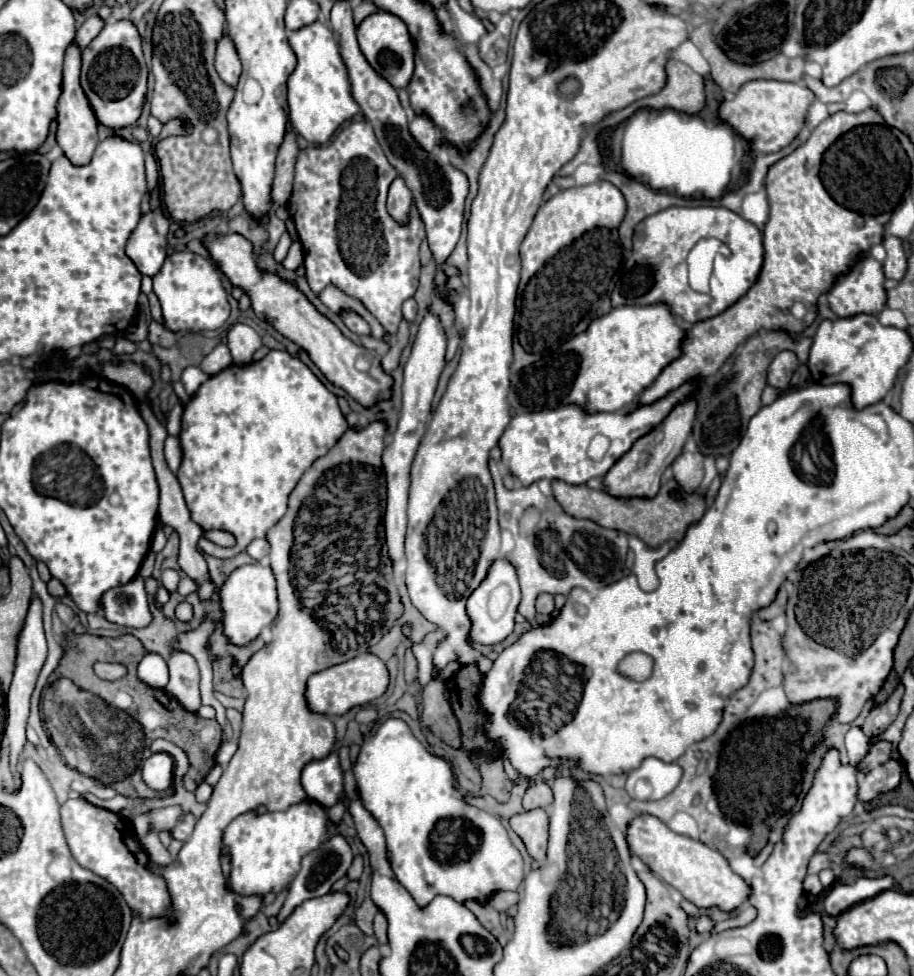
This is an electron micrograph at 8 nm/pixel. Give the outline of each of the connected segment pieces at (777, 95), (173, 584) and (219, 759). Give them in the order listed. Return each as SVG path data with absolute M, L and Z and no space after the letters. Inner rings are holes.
M753 80L739 88L733 100L723 100L719 118L733 126L751 146L753 152L769 154L785 148L803 128L807 108L813 104L813 92L801 84L781 80Z
M163 570L161 582L163 582L163 586L165 586L169 592L175 592L175 588L177 588L177 584L179 584L179 574L177 574L175 570Z
M229 741L222 743L215 756L215 762L219 765L227 765L237 751L237 748L237 742Z

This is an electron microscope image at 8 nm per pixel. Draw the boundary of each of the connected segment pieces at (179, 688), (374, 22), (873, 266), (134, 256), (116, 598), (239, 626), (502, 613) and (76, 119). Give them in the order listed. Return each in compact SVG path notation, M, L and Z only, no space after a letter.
M173 650L169 660L169 684L165 690L179 700L181 706L185 706L189 712L197 712L201 706L199 698L199 670L197 662L191 654L183 650Z
M375 12L367 16L359 26L357 26L357 42L361 52L365 54L367 62L381 74L385 76L395 88L405 88L413 76L413 40L407 32L407 26L401 22L401 18L389 14L389 12Z
M863 254L847 274L837 276L835 284L827 290L827 300L831 310L841 316L855 316L855 314L877 314L883 310L885 306L885 288L883 288L885 276L883 276L883 268L881 264L871 256L871 254Z
M149 210L141 216L137 228L127 240L127 256L137 264L141 274L155 276L167 258L169 220L163 210Z
M137 576L125 586L107 590L103 594L101 606L103 616L115 624L123 624L129 628L145 628L153 622L141 576Z
M249 564L237 568L225 584L219 590L219 606L221 606L221 622L223 622L223 634L229 644L235 646L247 646L253 642L265 626L271 626L279 612L277 602L277 588L275 588L275 576L269 566L261 564Z
M497 558L487 578L483 580L483 584L467 600L467 614L473 624L471 640L479 644L497 644L503 638L507 638L513 630L513 622L515 622L513 616L517 612L519 600L521 600L521 594L519 594L519 582L517 582L515 568L507 560Z
M75 42L67 48L65 52L65 68L63 68L63 94L59 98L59 106L57 106L57 122L59 122L59 128L57 128L57 144L61 146L61 150L65 152L65 156L77 164L77 166L83 166L91 160L93 156L93 150L97 146L97 118L95 118L95 112L91 110L91 104L87 102L87 96L83 94L83 88L81 88L81 50L79 46L75 46Z

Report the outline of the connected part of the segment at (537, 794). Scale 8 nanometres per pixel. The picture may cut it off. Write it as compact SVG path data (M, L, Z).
M533 782L523 798L523 808L535 810L535 808L547 808L549 804L551 804L551 788L543 782Z

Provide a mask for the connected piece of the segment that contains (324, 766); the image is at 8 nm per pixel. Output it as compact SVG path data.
M331 752L323 760L309 762L301 772L301 784L309 800L321 806L333 806L339 796L343 796L343 772L337 752Z

